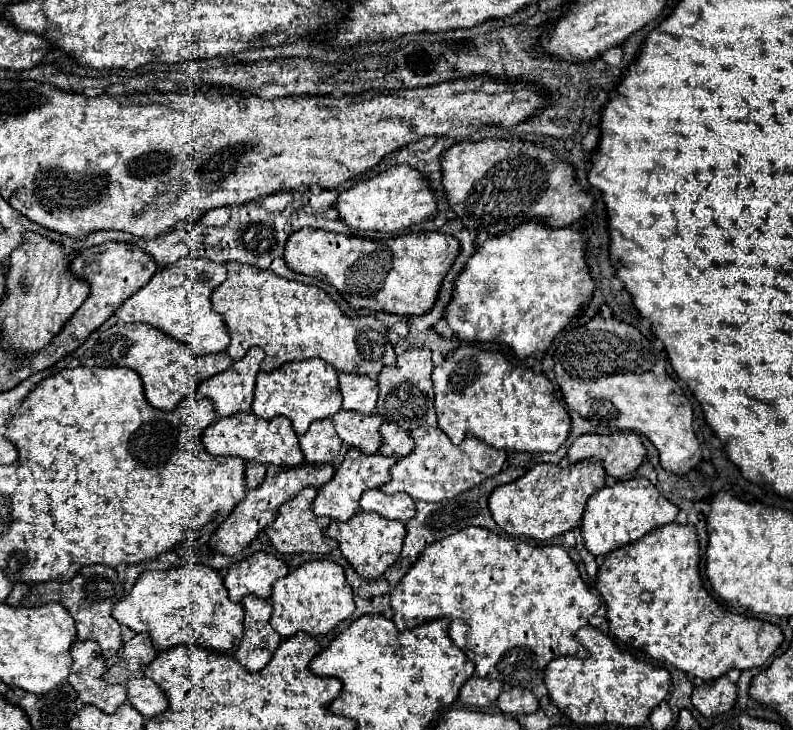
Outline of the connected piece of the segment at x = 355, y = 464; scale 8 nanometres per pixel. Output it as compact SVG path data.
M351 448L337 468L337 474L331 482L319 488L317 498L313 502L313 512L317 516L329 516L339 522L347 522L353 518L361 508L359 508L359 498L365 490L369 488L381 488L385 482L389 482L389 468L397 462L397 456L383 456L383 454L373 454L367 456L359 448Z

